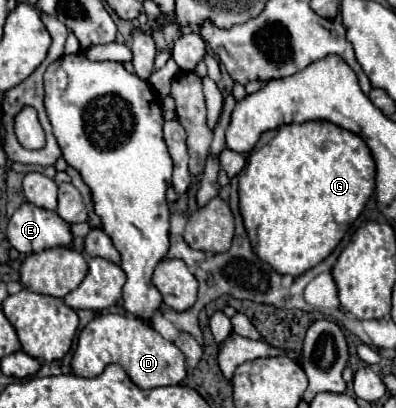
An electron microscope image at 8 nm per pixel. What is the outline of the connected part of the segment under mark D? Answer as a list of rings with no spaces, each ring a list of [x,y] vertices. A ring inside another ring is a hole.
[[[98,315],[80,331],[78,347],[72,355],[74,375],[92,379],[98,377],[110,363],[118,363],[142,389],[178,385],[186,377],[186,361],[182,351],[134,315]]]

